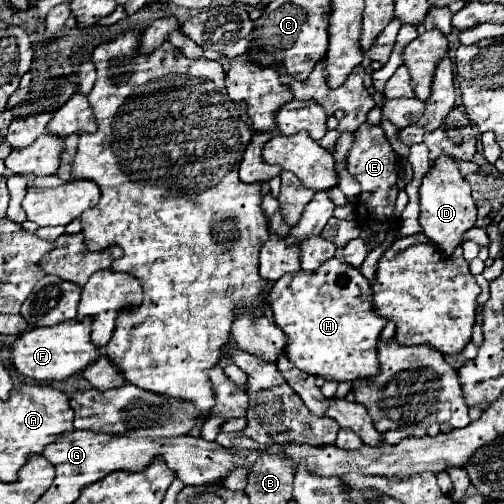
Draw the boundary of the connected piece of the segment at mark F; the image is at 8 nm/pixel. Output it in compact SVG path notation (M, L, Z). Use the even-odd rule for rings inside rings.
M89 318L83 320L69 320L61 322L53 328L33 328L21 334L13 342L13 364L15 368L37 382L49 380L67 380L73 374L79 374L87 366L91 366L99 358L97 346L91 342L91 322Z

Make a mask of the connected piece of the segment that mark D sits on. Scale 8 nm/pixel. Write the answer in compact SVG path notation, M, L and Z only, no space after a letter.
M437 158L437 162L423 176L419 198L421 198L419 224L423 228L423 234L431 242L435 242L445 256L451 256L453 250L461 244L463 232L473 228L477 218L477 208L475 200L471 198L471 188L465 182L465 178L459 174L457 162L453 158Z

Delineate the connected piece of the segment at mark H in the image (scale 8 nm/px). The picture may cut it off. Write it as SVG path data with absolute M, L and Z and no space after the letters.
M331 258L323 262L315 272L299 270L295 274L279 278L271 292L267 294L267 304L273 312L275 324L285 332L287 358L303 372L313 376L323 376L325 380L355 380L375 376L377 370L377 340L387 320L377 316L371 306L371 284L355 266L347 266L347 262L339 258Z

